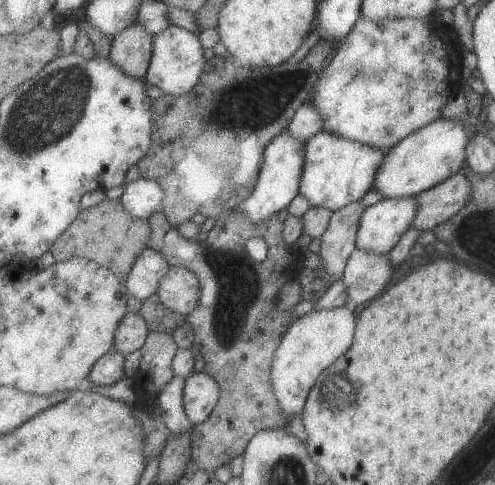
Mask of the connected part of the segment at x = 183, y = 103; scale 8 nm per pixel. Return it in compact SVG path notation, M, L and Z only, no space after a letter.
M319 38L317 42L311 46L304 57L301 57L300 61L291 62L284 61L283 64L276 66L265 66L263 68L256 68L257 71L251 71L251 69L245 66L240 67L236 63L232 62L233 57L229 56L216 56L208 59L204 63L204 70L199 76L198 82L192 87L191 91L180 96L172 96L169 94L163 94L160 98L153 98L151 102L150 110L152 111L152 128L150 133L151 145L147 150L147 153L136 163L138 167L140 177L155 180L163 190L164 196L162 199L161 207L162 213L166 217L167 221L173 226L177 227L181 223L190 219L195 213L200 213L205 218L217 217L219 213L227 213L227 211L233 211L236 205L247 199L251 191L253 191L256 184L258 174L260 173L260 167L263 159L263 150L265 146L281 132L285 131L289 122L292 120L295 110L305 102L309 102L314 94L314 84L318 80L318 74L325 69L326 62L328 62L335 50L333 40L322 40Z

